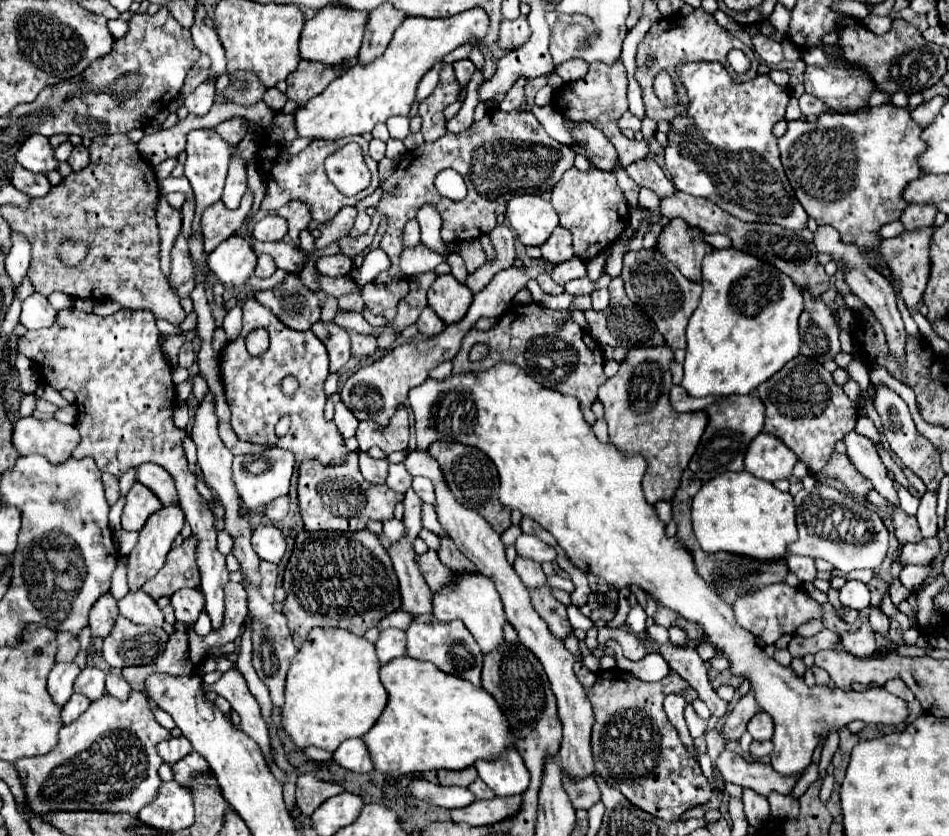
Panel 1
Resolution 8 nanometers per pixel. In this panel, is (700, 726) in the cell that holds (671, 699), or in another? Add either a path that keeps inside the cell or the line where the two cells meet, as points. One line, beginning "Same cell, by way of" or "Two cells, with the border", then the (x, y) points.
Two cells, with the border (688, 704), (685, 707), (683, 715), (686, 724), (688, 725), (688, 730), (692, 735), (692, 738), (696, 740)

